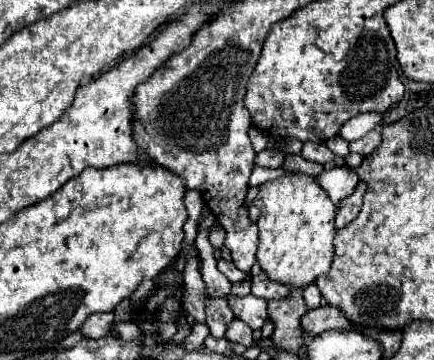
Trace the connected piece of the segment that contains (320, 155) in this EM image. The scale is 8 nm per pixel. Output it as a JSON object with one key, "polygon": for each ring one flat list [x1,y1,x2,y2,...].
{"polygon":[[305,142,303,144,303,152,301,152,303,158,307,160,313,160,313,162,319,162,319,164,325,164,325,162,333,162,335,166,347,166,345,158,333,154,325,144,315,144,315,142]]}

